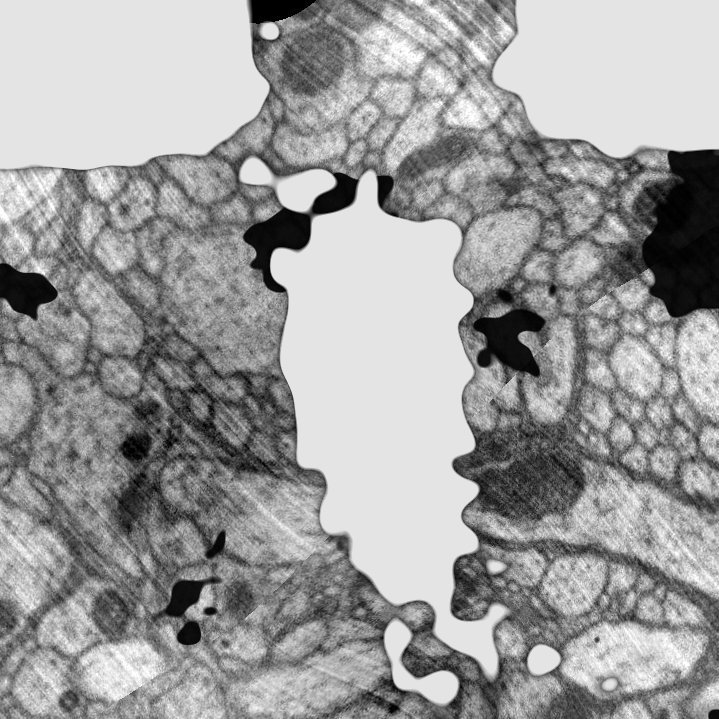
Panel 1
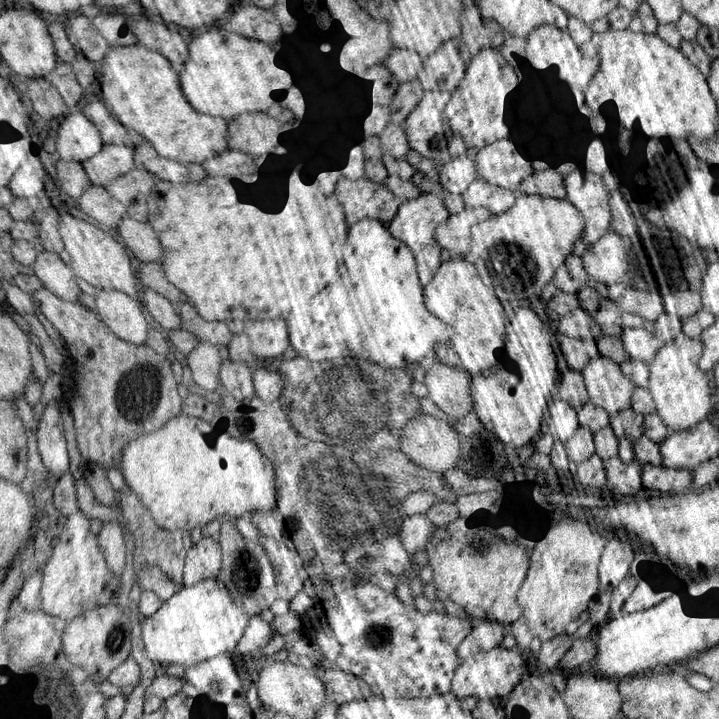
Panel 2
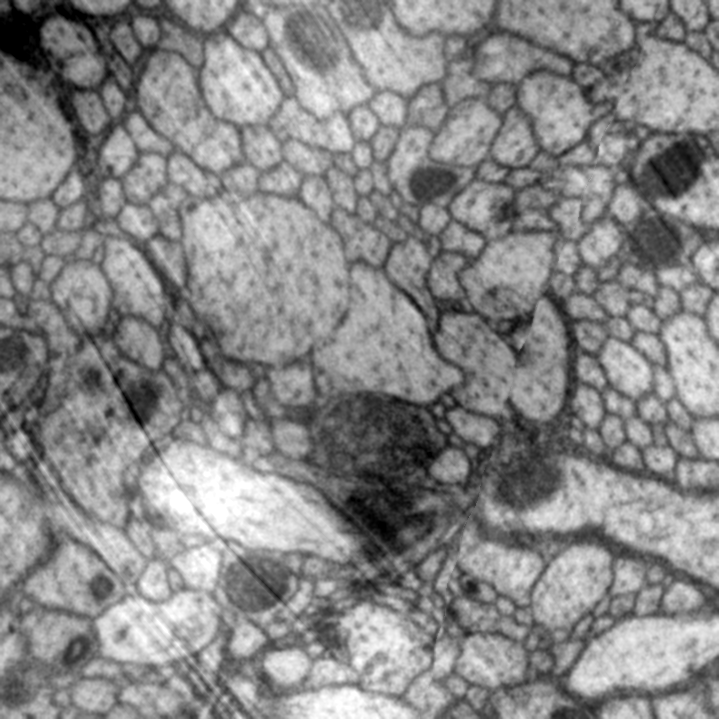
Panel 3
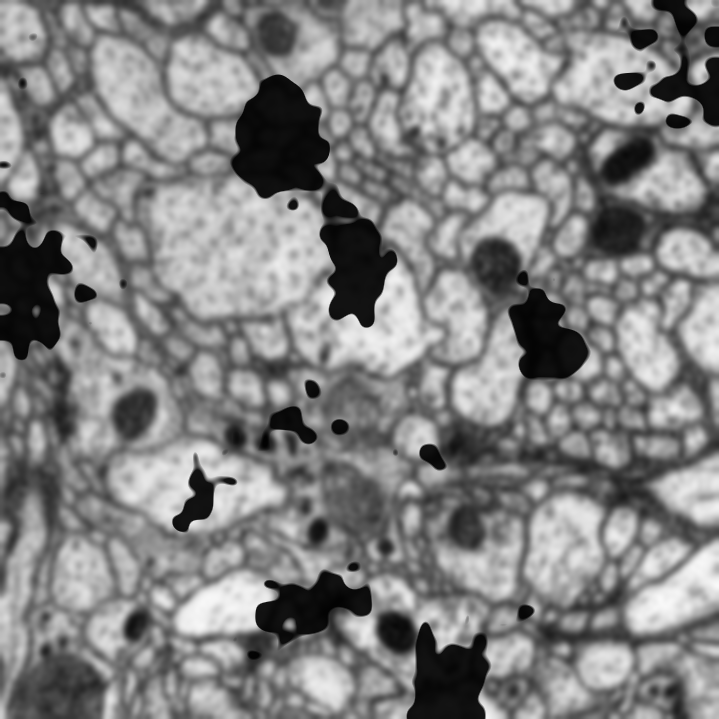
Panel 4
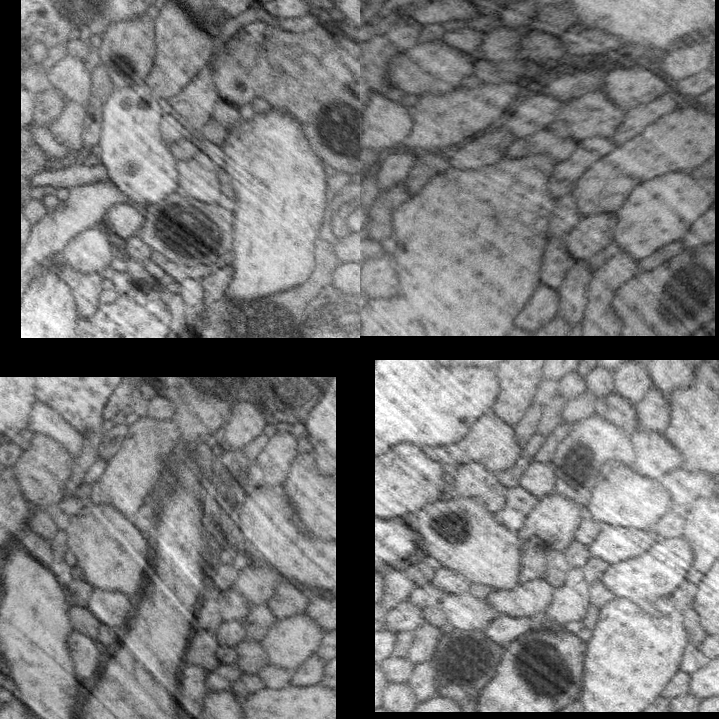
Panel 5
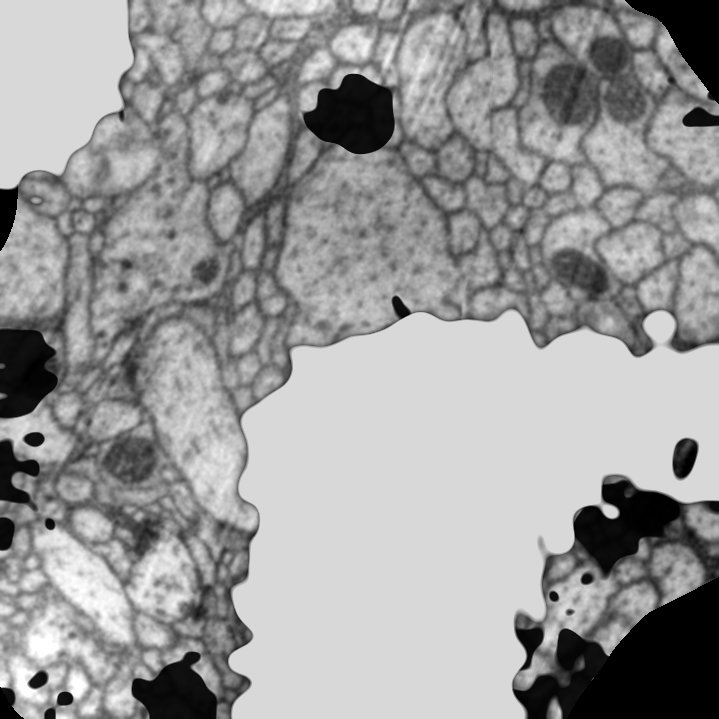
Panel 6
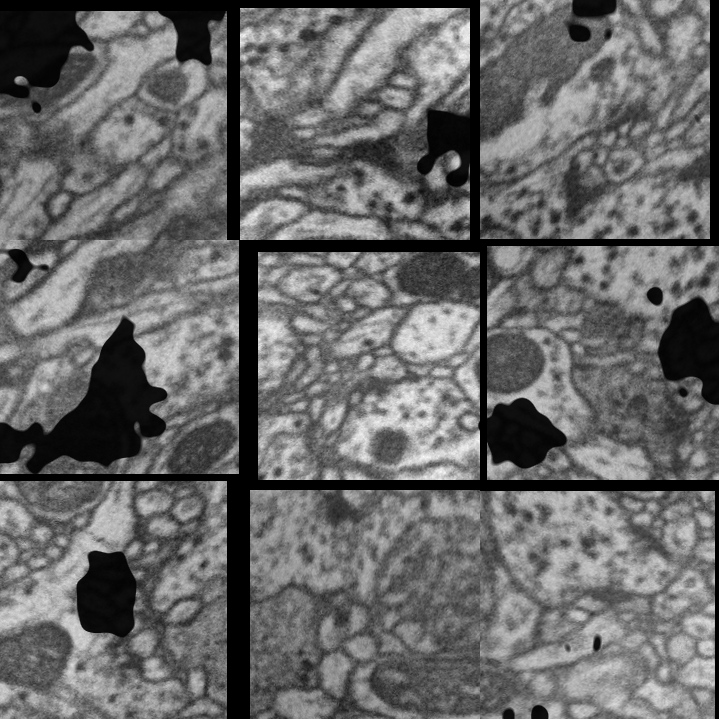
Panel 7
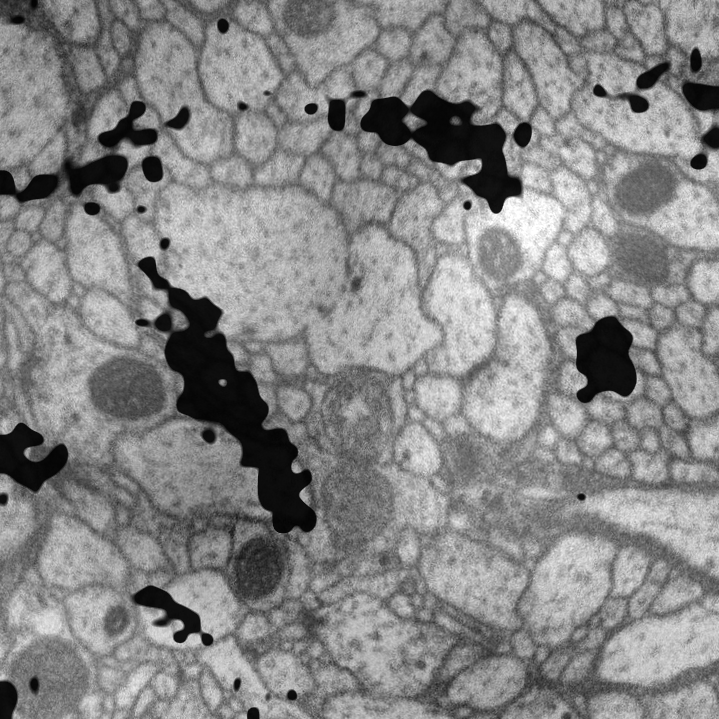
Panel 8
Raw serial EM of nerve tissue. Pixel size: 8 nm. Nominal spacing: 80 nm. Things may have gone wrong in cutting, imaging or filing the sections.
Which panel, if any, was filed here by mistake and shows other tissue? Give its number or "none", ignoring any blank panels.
7

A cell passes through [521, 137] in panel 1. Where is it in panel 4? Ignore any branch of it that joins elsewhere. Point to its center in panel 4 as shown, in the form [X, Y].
[493, 98]

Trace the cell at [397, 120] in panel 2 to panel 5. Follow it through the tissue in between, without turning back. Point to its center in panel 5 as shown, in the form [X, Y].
[620, 412]

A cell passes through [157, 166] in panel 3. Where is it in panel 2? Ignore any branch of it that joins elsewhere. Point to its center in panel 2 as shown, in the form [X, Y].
[115, 160]

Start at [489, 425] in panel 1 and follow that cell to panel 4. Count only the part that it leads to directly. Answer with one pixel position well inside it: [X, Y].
[433, 392]

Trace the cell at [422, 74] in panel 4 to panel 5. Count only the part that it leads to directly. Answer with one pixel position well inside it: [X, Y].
[622, 499]

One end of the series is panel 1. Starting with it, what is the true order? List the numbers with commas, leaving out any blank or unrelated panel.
1, 6, 3, 5, 8, 2, 4

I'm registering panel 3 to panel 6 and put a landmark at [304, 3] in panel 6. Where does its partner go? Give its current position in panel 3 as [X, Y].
[61, 168]

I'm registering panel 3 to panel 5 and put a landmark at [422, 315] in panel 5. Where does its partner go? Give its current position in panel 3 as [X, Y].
[321, 325]

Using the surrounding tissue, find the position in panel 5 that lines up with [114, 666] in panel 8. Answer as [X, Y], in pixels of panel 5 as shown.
[93, 66]

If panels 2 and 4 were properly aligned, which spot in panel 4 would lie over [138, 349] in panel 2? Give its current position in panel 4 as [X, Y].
[137, 366]

